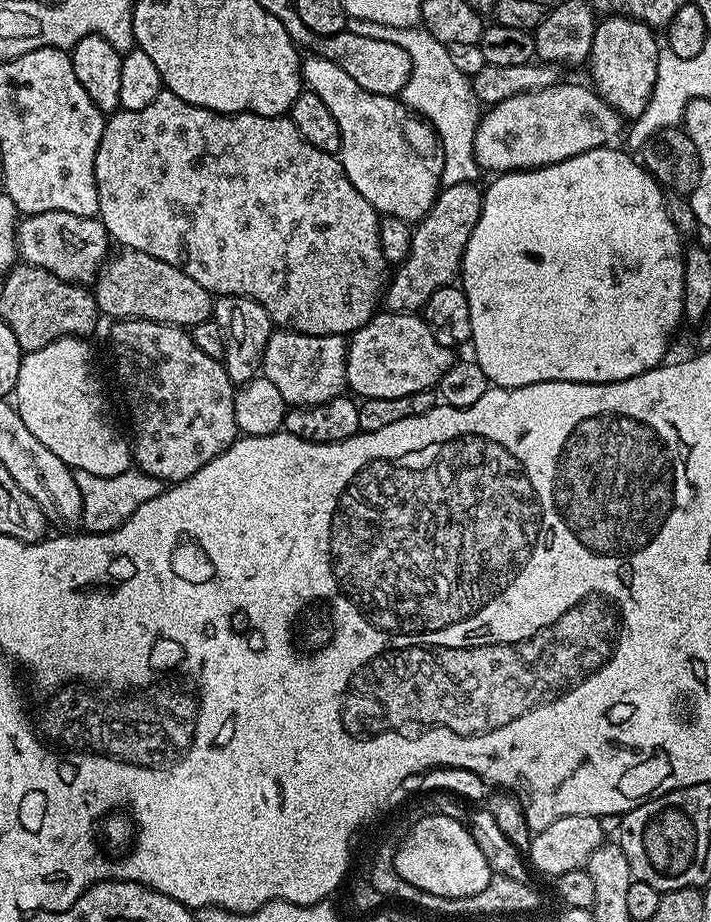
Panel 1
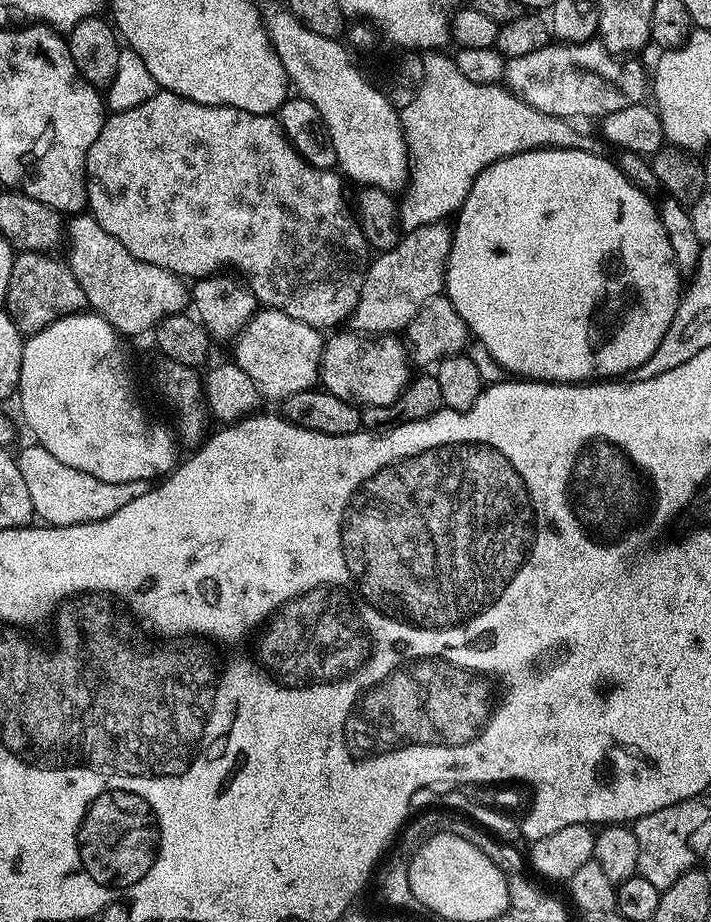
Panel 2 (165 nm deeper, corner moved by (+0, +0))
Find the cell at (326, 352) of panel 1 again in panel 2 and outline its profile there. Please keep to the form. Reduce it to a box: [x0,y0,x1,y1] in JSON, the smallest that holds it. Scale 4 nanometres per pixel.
[234,307,324,402]

